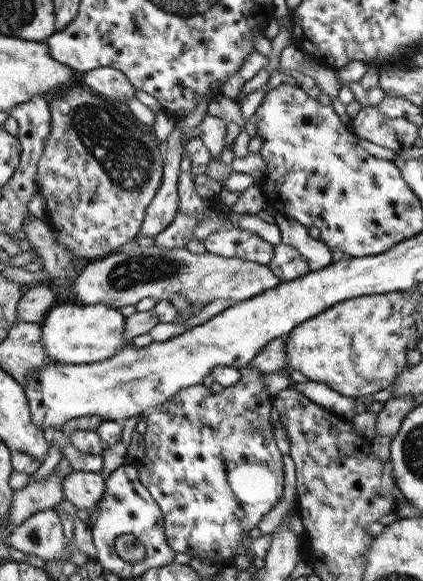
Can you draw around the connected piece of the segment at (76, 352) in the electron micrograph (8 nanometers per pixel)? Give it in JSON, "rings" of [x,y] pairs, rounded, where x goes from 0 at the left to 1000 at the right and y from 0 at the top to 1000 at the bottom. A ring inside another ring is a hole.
{"rings":[[[170,520],[130,523],[99,546],[92,558],[97,592],[111,618],[135,627],[191,628],[246,621],[303,590],[293,577],[296,547],[281,532],[265,527]]]}

